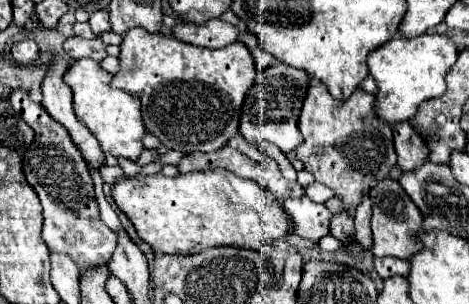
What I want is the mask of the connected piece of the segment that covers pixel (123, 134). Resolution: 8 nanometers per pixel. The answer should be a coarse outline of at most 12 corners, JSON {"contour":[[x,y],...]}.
{"contour":[[98,61],[64,73],[76,117],[104,153],[136,161],[146,133],[138,97],[106,83]]}

